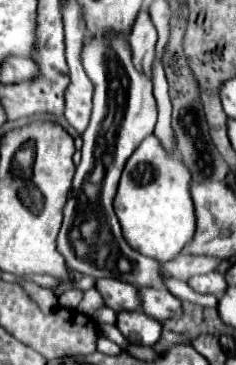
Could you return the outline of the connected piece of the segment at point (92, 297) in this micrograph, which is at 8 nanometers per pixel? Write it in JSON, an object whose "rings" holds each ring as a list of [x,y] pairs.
{"rings":[[[93,287],[93,289],[87,289],[87,291],[85,291],[85,297],[83,297],[83,301],[79,303],[77,311],[85,313],[87,317],[93,317],[93,313],[95,313],[99,307],[103,307],[103,305],[105,305],[105,303],[103,303],[101,293]]]}

